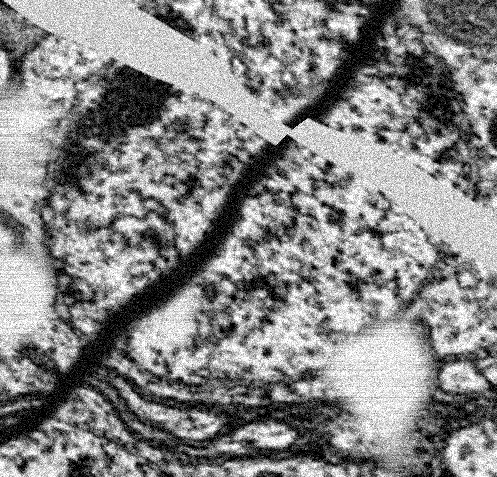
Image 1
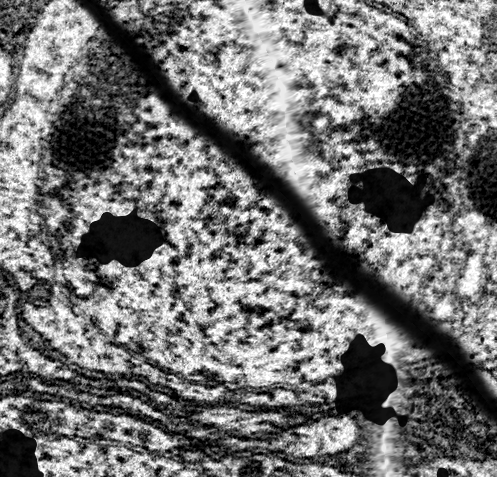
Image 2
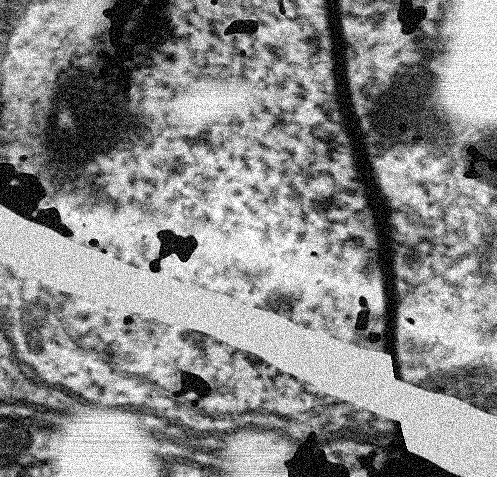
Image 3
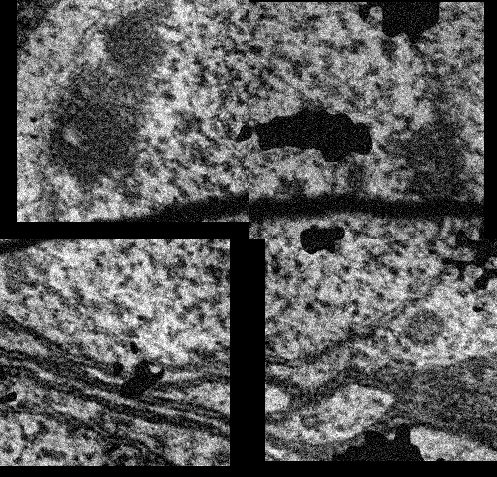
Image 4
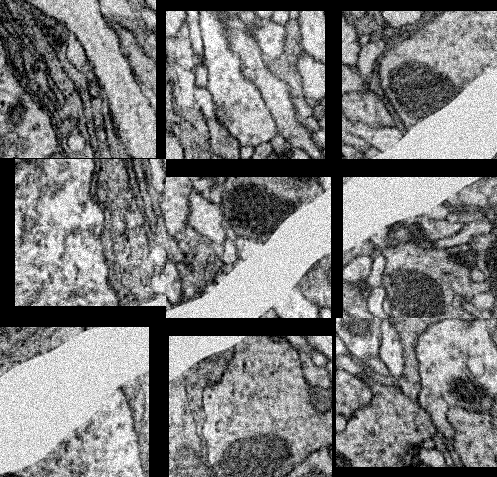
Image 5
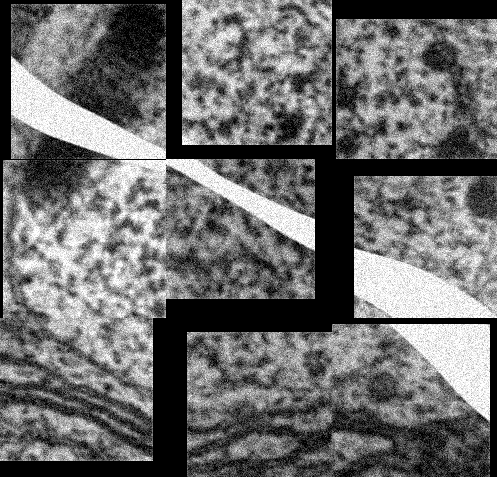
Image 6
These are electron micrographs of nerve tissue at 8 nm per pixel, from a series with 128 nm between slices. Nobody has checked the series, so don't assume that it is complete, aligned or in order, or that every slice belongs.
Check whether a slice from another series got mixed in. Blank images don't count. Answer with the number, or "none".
5

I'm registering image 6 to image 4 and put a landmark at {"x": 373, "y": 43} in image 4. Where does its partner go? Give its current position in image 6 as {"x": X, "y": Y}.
{"x": 397, "y": 29}

